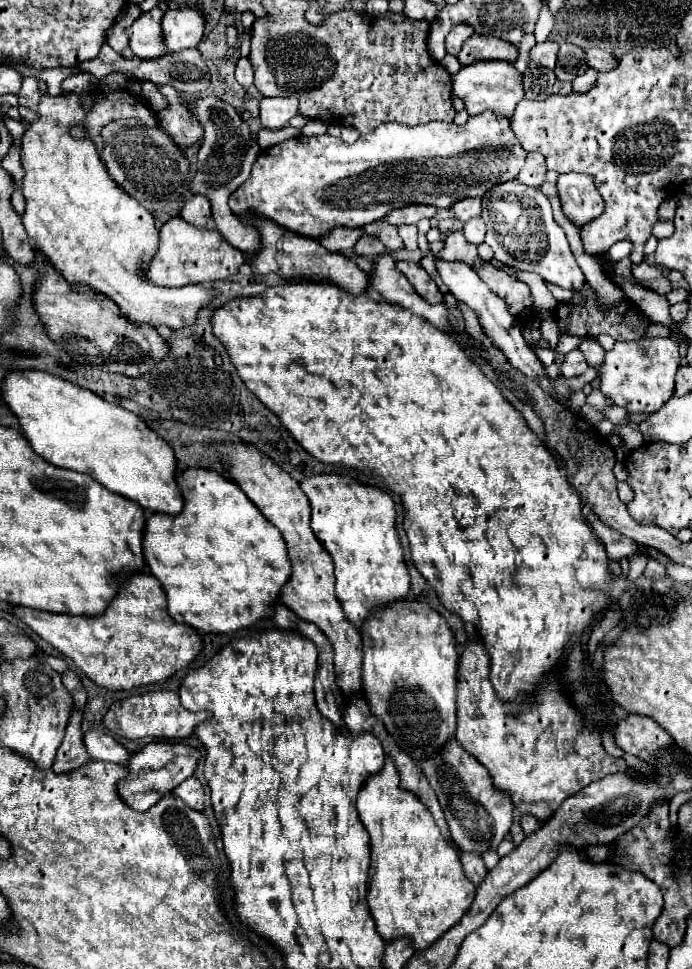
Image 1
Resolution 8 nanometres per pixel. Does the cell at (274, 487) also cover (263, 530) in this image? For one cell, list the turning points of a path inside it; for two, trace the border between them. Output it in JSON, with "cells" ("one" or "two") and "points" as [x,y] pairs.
{"cells":"two","points":[[231,479],[254,502],[258,510],[280,530],[286,541],[292,563],[292,577],[281,589],[279,603]]}

